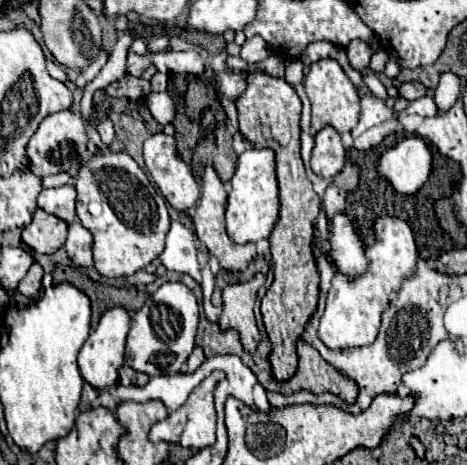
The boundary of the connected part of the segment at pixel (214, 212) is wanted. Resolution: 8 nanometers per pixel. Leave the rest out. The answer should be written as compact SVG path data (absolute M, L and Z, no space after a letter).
M207 167L205 173L203 173L201 199L199 199L197 207L195 207L195 211L191 213L191 219L193 219L193 225L195 225L195 233L197 233L199 241L209 249L209 253L219 259L223 269L227 269L227 271L245 271L247 265L257 257L257 247L255 247L255 243L237 245L237 243L233 243L229 239L227 229L225 229L225 209L227 209L225 185L221 183L221 179L213 171L213 167Z

